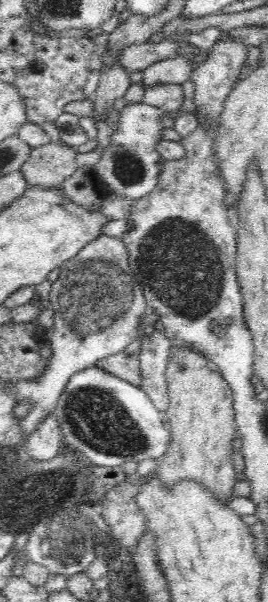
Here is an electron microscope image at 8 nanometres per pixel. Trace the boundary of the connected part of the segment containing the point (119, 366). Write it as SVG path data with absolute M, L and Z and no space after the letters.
M140 338L122 352L114 356L99 360L97 367L133 384L135 387L141 387L142 377L140 370L140 354L142 341Z

